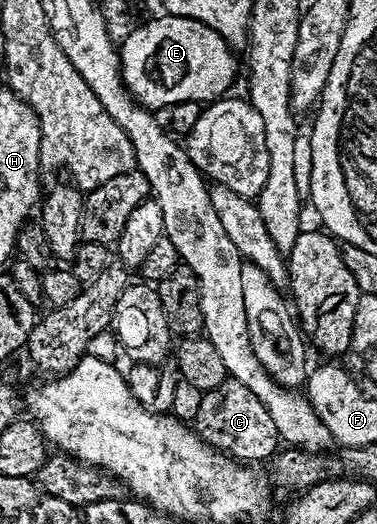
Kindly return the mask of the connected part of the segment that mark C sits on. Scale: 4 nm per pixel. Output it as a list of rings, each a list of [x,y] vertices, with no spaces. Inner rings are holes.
[[[227,377],[220,388],[205,391],[200,400],[200,412],[196,412],[192,423],[203,440],[214,449],[229,454],[247,464],[262,464],[262,461],[273,459],[280,446],[278,429],[268,416],[268,408],[240,380]]]

